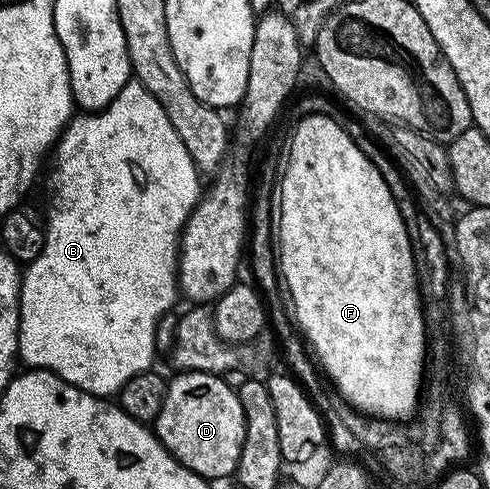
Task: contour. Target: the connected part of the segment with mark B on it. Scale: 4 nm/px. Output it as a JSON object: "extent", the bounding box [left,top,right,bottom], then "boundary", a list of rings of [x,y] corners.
{"extent":[16,81,200,397],"boundary":[[[129,81],[117,88],[113,101],[100,111],[93,113],[78,113],[71,118],[52,151],[54,168],[50,171],[50,208],[44,214],[46,240],[44,249],[40,249],[40,257],[33,259],[22,271],[22,288],[20,289],[20,325],[16,328],[16,355],[19,360],[26,362],[25,366],[40,371],[51,371],[64,381],[76,385],[76,389],[87,391],[103,397],[117,396],[118,390],[136,373],[144,373],[155,366],[154,355],[156,348],[156,325],[160,317],[173,312],[174,302],[180,299],[178,289],[178,241],[182,238],[182,227],[194,211],[200,198],[198,166],[192,161],[188,149],[184,149],[184,141],[180,141],[180,133],[172,129],[172,121],[168,113],[137,81]]]}

